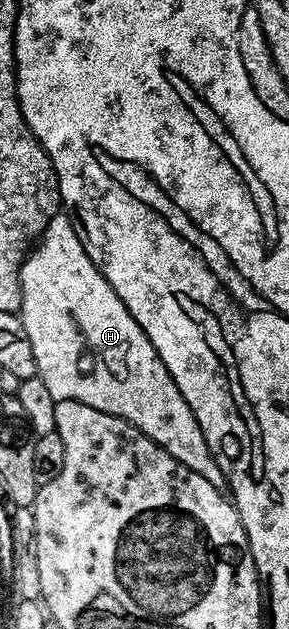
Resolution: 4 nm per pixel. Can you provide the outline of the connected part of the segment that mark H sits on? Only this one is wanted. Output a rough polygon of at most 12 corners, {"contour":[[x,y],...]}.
{"contour":[[55,214],[20,317],[54,399],[226,478],[140,324]]}

